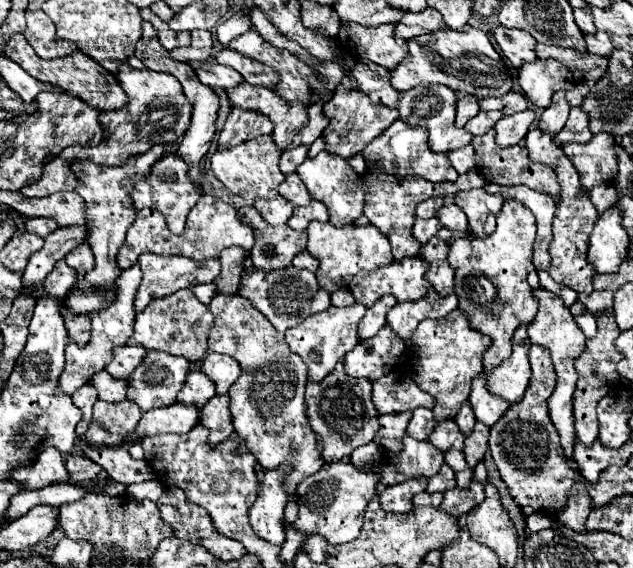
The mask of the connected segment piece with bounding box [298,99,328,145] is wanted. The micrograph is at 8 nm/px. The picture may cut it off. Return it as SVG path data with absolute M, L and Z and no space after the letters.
M328 99L324 101L316 101L308 107L308 125L304 129L300 129L300 143L304 145L312 145L318 137L322 136L324 129L328 127L328 117L323 113L323 105Z

